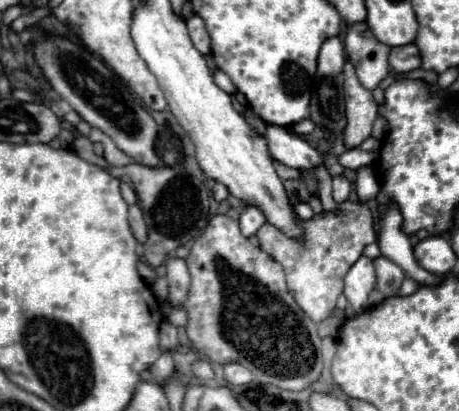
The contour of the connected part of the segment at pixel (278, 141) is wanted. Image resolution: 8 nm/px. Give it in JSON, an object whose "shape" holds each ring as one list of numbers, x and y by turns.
{"shape":[[269,124,265,138,267,138,271,156,285,166,299,168,299,170,311,170,323,162,321,154,311,144,307,144,303,138,291,134,287,128]]}

